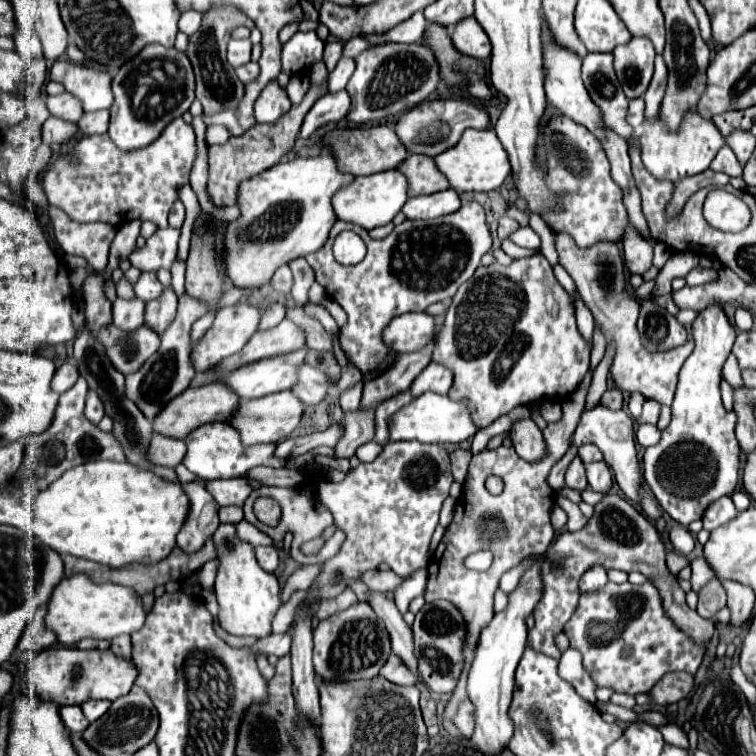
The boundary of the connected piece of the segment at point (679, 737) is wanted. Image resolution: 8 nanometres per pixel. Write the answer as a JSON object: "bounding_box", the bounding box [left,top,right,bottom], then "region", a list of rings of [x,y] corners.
{"bounding_box":[658,723,689,749],"region":[[[673,723],[661,726],[658,728],[663,735],[664,741],[671,745],[687,749],[689,747],[689,741],[687,734]]]}

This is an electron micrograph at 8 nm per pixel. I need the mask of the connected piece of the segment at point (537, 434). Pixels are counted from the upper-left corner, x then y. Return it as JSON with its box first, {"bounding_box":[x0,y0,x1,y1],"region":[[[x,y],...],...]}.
{"bounding_box":[511,419,545,461],"region":[[[519,419],[511,427],[511,443],[513,449],[525,461],[537,461],[545,455],[545,443],[541,429],[535,425],[533,419]]]}

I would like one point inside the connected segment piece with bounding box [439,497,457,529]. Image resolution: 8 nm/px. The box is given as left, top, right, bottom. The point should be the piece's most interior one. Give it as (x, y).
(448, 507)

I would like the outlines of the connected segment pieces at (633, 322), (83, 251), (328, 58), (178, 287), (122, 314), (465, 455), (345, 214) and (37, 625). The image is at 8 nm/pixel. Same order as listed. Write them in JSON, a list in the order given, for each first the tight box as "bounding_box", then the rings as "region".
[{"bounding_box":[557,233,693,405],"region":[[[569,233],[557,235],[557,251],[561,265],[571,275],[571,279],[577,285],[577,293],[581,301],[591,309],[595,325],[605,335],[607,343],[615,343],[615,355],[613,363],[609,367],[611,379],[617,389],[635,393],[639,391],[645,399],[655,399],[663,405],[671,405],[673,393],[677,387],[679,371],[685,363],[685,359],[693,351],[693,339],[689,339],[685,345],[675,347],[671,351],[647,351],[643,343],[639,341],[637,331],[637,299],[629,295],[627,291],[627,267],[621,257],[621,251],[617,243],[613,241],[599,241],[591,247],[577,247],[573,237]]]},{"bounding_box":[47,209,115,271],"region":[[[47,209],[57,243],[69,255],[81,255],[89,261],[89,267],[101,271],[107,267],[109,247],[115,237],[115,227],[107,223],[77,223],[63,209]]]},{"bounding_box":[323,39,345,71],"region":[[[329,39],[329,41],[325,43],[323,61],[325,61],[325,65],[327,65],[327,69],[329,69],[329,71],[333,71],[333,69],[335,69],[335,65],[337,65],[337,61],[341,59],[343,45],[345,45],[345,43],[343,43],[341,39]]]},{"bounding_box":[171,261,185,297],"region":[[[177,261],[175,267],[171,267],[171,275],[173,275],[173,291],[177,293],[177,297],[181,297],[183,291],[185,291],[185,287],[183,287],[183,283],[185,283],[185,265],[181,261]]]},{"bounding_box":[113,299,143,333],"region":[[[117,299],[113,303],[113,325],[125,333],[133,333],[143,325],[143,301]]]},{"bounding_box":[449,447,473,481],"region":[[[457,447],[455,451],[449,453],[449,457],[451,457],[451,469],[453,469],[455,481],[463,481],[467,477],[467,467],[469,467],[469,461],[473,457],[471,451]]]},{"bounding_box":[333,169,409,231],"region":[[[389,169],[383,173],[373,173],[367,177],[357,177],[351,187],[343,187],[333,199],[333,207],[339,219],[359,223],[367,231],[389,223],[409,199],[409,181],[399,169]]]},{"bounding_box":[19,605,57,651],"region":[[[41,605],[35,611],[33,621],[25,625],[23,637],[19,641],[19,649],[21,651],[41,651],[41,649],[47,649],[47,647],[51,647],[55,643],[57,643],[57,637],[55,637],[53,631],[47,629],[45,611],[43,611],[43,605]]]}]

